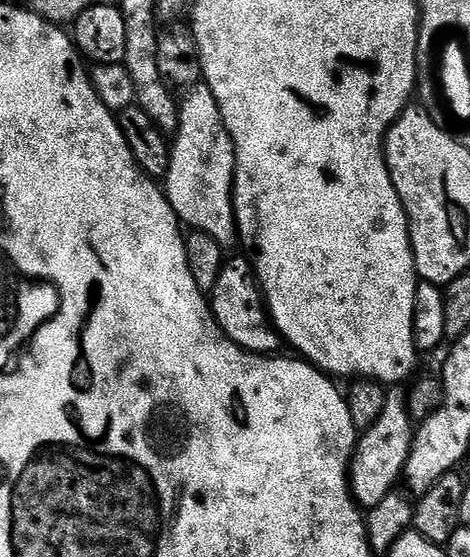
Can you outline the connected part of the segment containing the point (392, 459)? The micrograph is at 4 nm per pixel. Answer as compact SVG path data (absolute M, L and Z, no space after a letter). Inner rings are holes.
M400 387L389 388L386 407L382 407L378 423L359 434L356 447L352 450L350 488L352 500L361 510L367 511L382 503L382 499L397 488L396 480L399 482L404 476L404 465L412 450L413 436L414 422L408 414L407 392Z

